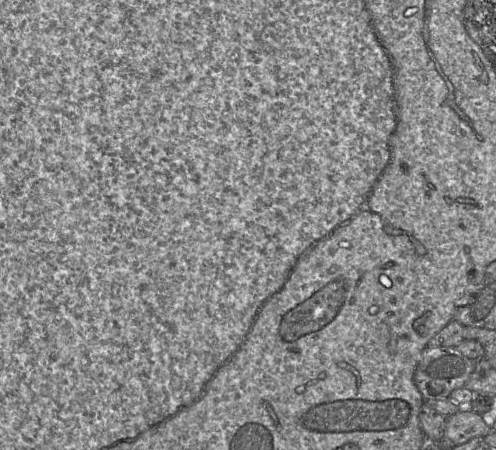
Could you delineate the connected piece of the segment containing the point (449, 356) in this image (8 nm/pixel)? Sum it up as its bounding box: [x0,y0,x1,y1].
[414,347,475,402]

